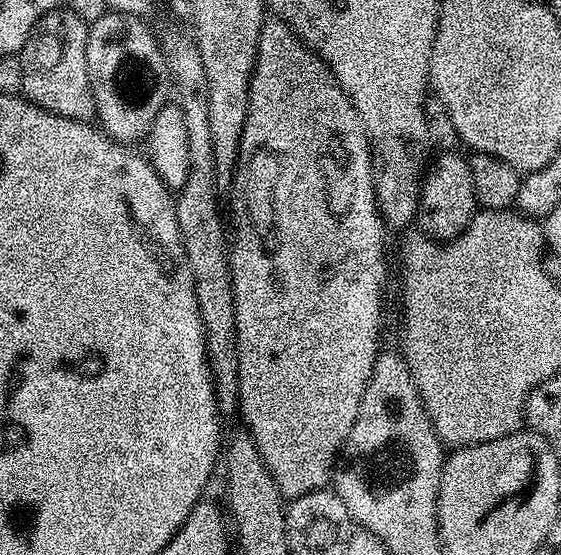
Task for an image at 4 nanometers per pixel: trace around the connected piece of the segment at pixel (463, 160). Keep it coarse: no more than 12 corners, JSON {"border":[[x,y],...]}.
{"border":[[438,154],[423,176],[419,223],[459,237],[479,210],[464,154]]}

